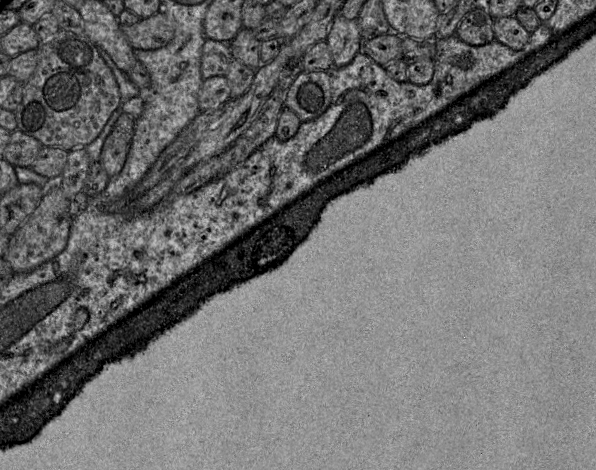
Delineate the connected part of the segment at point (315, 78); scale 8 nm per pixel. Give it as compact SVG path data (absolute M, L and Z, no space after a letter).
M330 71L301 72L284 95L285 107L293 111L301 122L322 115L331 101Z

